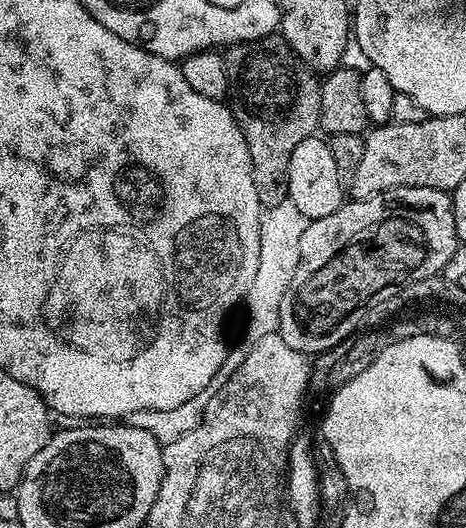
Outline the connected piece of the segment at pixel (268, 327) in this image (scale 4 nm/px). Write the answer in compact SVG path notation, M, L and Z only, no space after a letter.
M287 196L280 204L265 207L262 211L260 224L260 264L258 265L256 277L249 286L249 291L244 299L246 306L246 328L242 340L227 351L220 371L212 380L212 384L204 390L192 396L180 408L176 409L141 409L139 412L127 414L124 422L132 428L140 428L148 432L160 444L172 443L180 436L196 428L203 418L204 412L212 396L216 394L232 378L232 374L248 360L249 353L264 337L277 333L280 320L280 300L283 299L289 284L295 275L296 268L300 262L301 237L310 220L300 212L300 208L291 202Z

